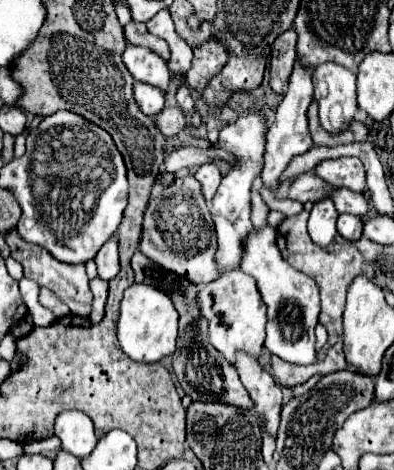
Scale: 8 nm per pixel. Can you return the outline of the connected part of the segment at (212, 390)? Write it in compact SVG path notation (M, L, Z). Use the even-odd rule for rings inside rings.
M135 251L135 255L131 257L131 267L135 271L137 283L153 285L153 287L165 291L175 301L175 307L177 307L181 319L179 319L177 349L173 353L173 369L175 369L177 381L183 387L185 395L189 395L193 401L203 401L203 403L221 401L221 403L227 403L233 407L251 409L251 405L255 405L255 403L251 401L247 389L243 387L239 373L223 359L223 355L219 355L219 351L211 349L213 345L207 339L207 321L201 317L201 313L195 305L197 287L191 281L187 281L175 273L165 271L163 267L153 263L149 257L145 257L141 251Z

